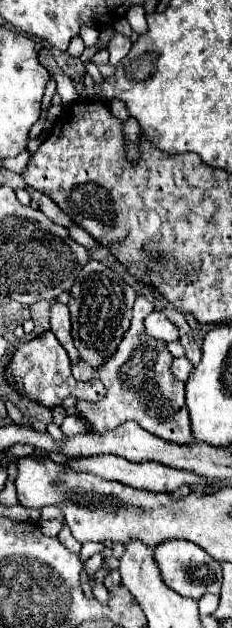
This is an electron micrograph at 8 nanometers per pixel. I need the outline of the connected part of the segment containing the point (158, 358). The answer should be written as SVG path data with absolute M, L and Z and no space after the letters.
M138 295L134 303L134 319L132 327L128 329L128 335L124 335L118 351L108 359L100 371L88 367L84 361L72 365L72 375L78 381L88 381L88 379L100 379L106 387L104 399L96 403L88 401L78 401L78 415L82 415L88 421L88 431L94 433L104 433L116 429L120 423L136 421L142 429L154 433L156 437L178 443L178 445L188 445L194 441L192 431L190 431L190 417L184 401L184 383L178 381L172 371L172 355L166 349L166 343L160 339L152 339L144 331L144 319L154 311L152 303Z

